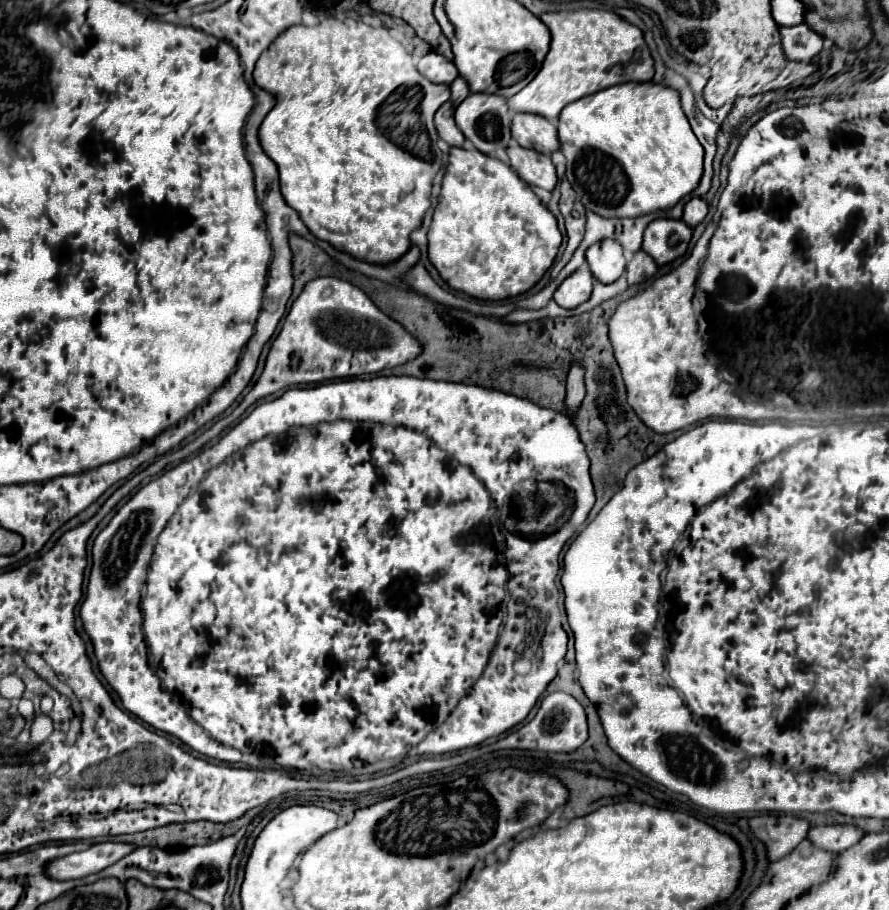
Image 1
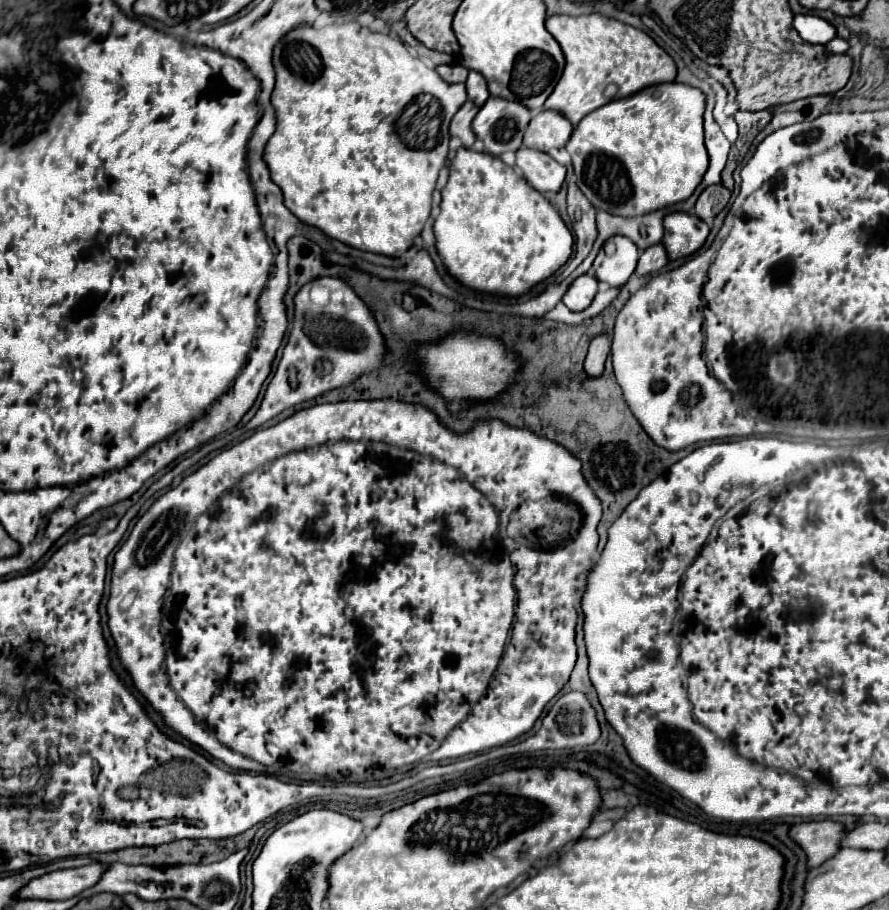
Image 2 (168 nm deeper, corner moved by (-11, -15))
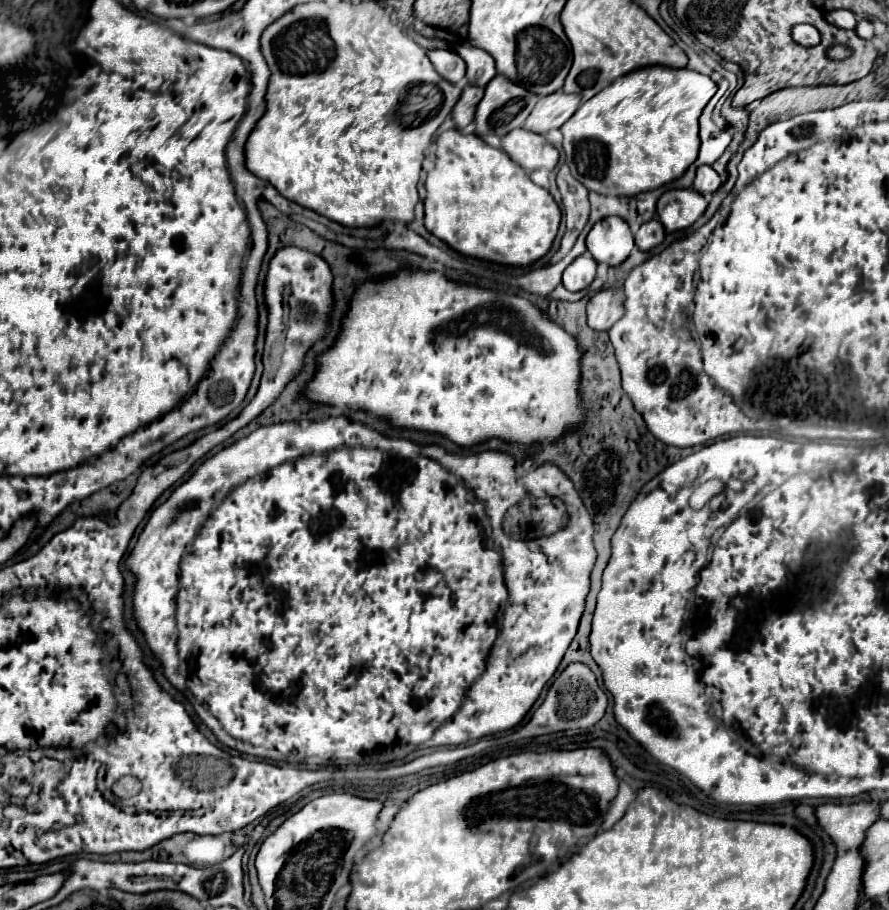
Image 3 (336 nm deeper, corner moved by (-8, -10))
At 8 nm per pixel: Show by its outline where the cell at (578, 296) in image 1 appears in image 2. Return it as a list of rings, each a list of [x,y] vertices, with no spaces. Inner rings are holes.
[[[584,273],[578,279],[574,279],[574,283],[568,287],[568,291],[564,293],[564,303],[572,309],[572,311],[582,311],[586,309],[594,295],[598,291],[598,281],[592,273]]]

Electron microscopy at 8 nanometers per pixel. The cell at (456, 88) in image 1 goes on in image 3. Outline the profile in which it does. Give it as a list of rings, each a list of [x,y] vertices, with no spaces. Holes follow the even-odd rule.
[[[463,42],[457,50],[459,56],[463,56],[467,64],[467,74],[465,74],[465,84],[485,88],[491,78],[495,78],[495,62],[489,54],[485,54],[481,48],[471,46],[469,42]]]

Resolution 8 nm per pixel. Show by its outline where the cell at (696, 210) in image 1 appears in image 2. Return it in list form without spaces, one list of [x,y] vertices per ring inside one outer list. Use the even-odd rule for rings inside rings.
[[[722,183],[706,187],[706,189],[700,193],[698,201],[696,201],[696,207],[694,207],[696,215],[698,215],[700,219],[710,219],[710,217],[714,217],[716,213],[720,213],[720,211],[726,207],[730,195],[732,195],[732,191],[728,191]]]

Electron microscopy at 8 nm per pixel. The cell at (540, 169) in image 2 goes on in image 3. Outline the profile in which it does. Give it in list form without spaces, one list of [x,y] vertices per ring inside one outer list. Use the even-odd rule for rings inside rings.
[[[523,128],[511,130],[503,138],[503,148],[513,162],[517,162],[525,172],[535,172],[539,168],[553,170],[559,164],[559,152],[545,144],[545,138],[527,132]]]

